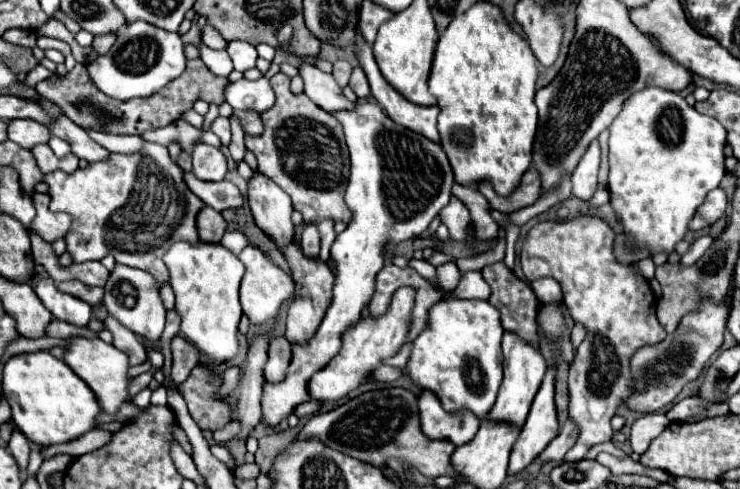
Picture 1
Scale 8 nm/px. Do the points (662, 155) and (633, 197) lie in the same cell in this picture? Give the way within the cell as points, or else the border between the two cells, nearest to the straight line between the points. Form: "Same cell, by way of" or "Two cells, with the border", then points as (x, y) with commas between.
Same cell, by way of (640, 198)

